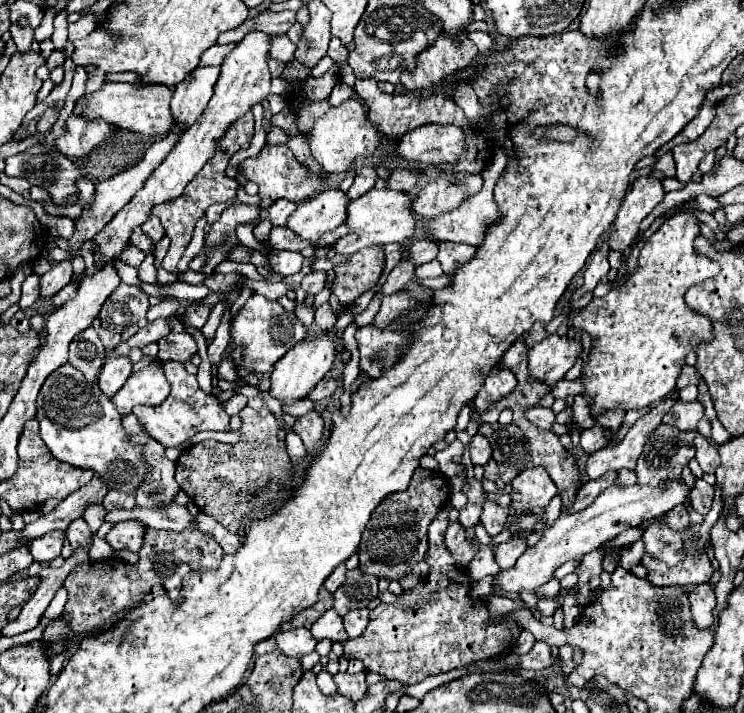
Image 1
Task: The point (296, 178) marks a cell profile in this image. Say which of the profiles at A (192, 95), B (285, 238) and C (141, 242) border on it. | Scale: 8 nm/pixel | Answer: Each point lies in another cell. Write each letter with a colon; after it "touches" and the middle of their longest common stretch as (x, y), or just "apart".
A: apart
B: apart
C: apart

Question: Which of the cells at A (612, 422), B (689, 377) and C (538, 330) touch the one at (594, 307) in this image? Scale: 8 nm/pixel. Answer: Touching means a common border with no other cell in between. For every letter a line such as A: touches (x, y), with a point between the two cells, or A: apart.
A: touches (610, 410)
B: touches (678, 374)
C: apart

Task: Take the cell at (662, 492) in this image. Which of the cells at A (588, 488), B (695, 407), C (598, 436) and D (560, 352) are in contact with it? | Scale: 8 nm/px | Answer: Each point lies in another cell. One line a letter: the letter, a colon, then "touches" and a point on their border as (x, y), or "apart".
A: touches (590, 504)
B: apart
C: apart
D: apart

